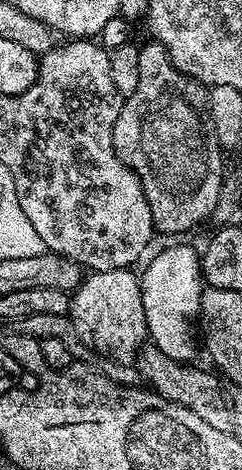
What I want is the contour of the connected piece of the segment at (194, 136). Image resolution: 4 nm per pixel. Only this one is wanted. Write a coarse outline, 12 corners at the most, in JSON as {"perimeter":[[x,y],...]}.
{"perimeter":[[161,43],[114,121],[153,228],[215,216],[226,155],[204,84]]}

